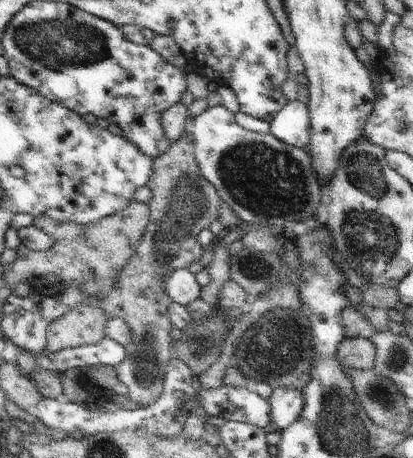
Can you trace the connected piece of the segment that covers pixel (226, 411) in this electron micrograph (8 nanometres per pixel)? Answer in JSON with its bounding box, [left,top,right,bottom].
[197,385,270,428]

